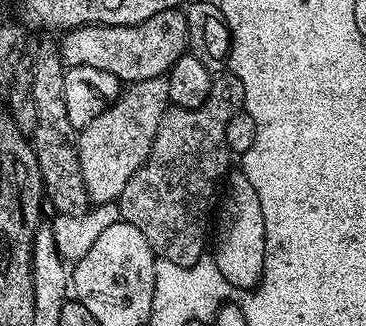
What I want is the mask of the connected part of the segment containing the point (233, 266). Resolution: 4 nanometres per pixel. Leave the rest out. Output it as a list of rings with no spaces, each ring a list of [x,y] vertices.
[[[240,169],[231,170],[227,174],[222,194],[224,197],[219,200],[220,211],[218,213],[218,227],[216,229],[216,241],[212,243],[212,258],[217,267],[218,274],[224,277],[226,283],[231,287],[238,287],[240,291],[248,291],[257,286],[262,278],[264,265],[264,253],[266,252],[266,230],[264,229],[264,213],[260,204],[260,197],[256,189],[248,180],[246,174]]]

